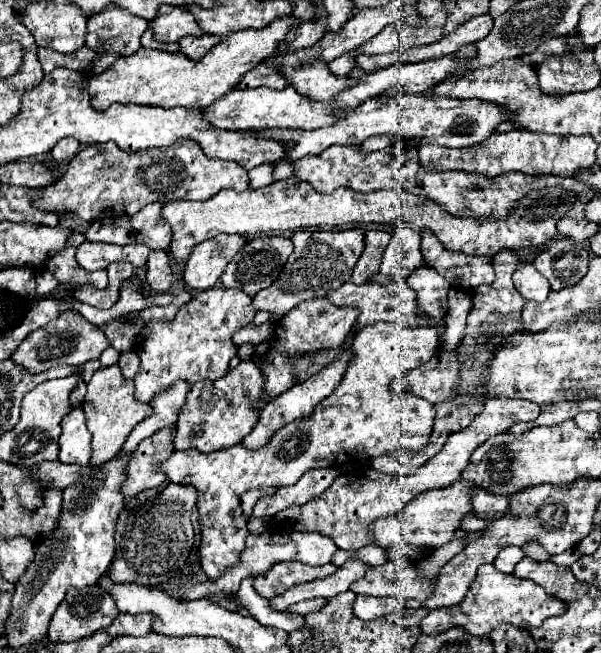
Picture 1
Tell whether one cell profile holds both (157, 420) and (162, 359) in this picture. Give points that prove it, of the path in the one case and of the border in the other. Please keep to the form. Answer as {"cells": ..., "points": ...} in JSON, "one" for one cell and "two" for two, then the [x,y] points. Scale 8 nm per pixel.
{"cells":"two","points":[[149,404],[155,395],[166,391],[173,383],[183,380],[192,384]]}

